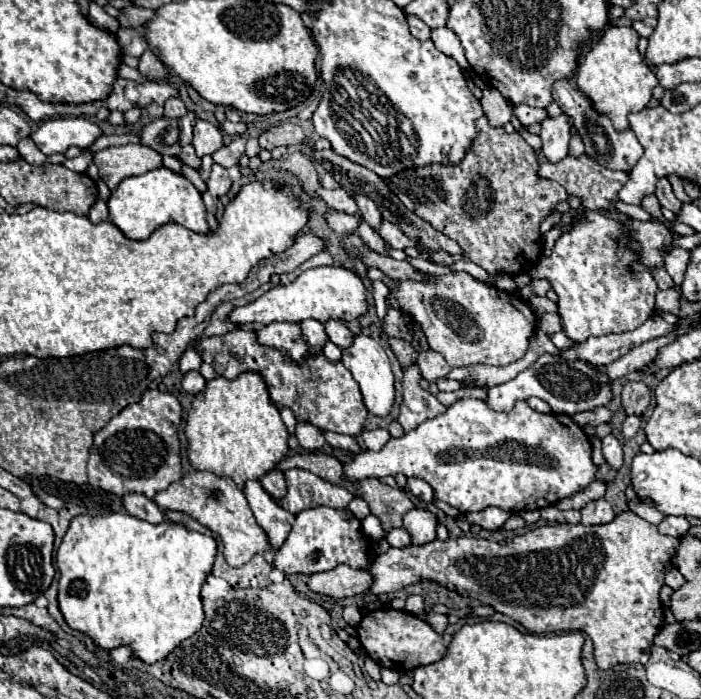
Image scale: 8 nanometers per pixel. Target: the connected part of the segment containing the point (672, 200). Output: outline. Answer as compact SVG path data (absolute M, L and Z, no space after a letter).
M666 177L658 179L658 185L656 185L656 197L658 197L658 201L660 201L660 205L662 205L664 209L670 209L674 215L678 215L678 213L680 213L682 203L674 197L672 187L670 187L670 183L668 183L668 179L666 179Z

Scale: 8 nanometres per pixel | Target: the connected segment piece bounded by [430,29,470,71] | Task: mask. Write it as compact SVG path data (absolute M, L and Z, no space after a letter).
M432 29L432 37L430 37L430 39L434 41L434 45L436 45L442 53L454 57L460 67L464 67L466 71L470 71L470 65L468 65L468 61L466 61L466 57L464 57L464 49L462 49L458 37L456 37L450 29Z

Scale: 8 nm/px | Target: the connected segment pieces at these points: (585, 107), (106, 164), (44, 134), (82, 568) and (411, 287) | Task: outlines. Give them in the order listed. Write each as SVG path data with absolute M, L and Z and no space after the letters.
M570 79L554 83L554 101L562 107L562 111L566 115L570 115L574 119L574 125L576 125L582 141L584 141L586 155L592 157L602 167L612 169L612 171L626 171L628 173L636 165L636 161L642 157L644 149L638 143L634 131L632 129L626 129L626 131L618 133L612 127L612 121L606 115L598 115L598 113L594 113L594 109L590 109L590 103L586 101L586 97L582 97L582 93L578 93L574 89L574 85L570 83Z
M128 143L98 151L94 155L94 163L100 171L100 179L114 191L122 179L162 167L162 155L150 147Z
M58 117L58 119L44 121L36 129L36 133L30 135L30 139L44 155L54 155L54 153L64 153L72 145L86 149L100 135L102 135L102 131L88 119Z
M128 513L110 515L78 515L56 551L56 565L60 571L58 581L58 609L74 631L88 635L100 649L130 647L132 657L144 663L156 663L176 649L180 641L192 637L204 621L200 589L212 569L216 557L216 541L208 535L188 531L180 523L164 521L152 525Z
M452 271L448 275L432 275L432 281L396 281L396 287L390 289L386 305L400 309L408 315L412 325L418 325L426 335L428 347L448 361L452 367L488 363L488 365L508 365L524 357L528 341L536 331L536 315L530 309L528 301L520 301L518 295L490 287L464 271Z

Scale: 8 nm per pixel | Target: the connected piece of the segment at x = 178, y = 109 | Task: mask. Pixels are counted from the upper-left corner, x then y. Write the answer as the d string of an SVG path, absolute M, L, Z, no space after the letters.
M170 97L166 103L164 103L164 117L166 119L180 119L186 115L186 107L182 103L182 99L174 99Z

